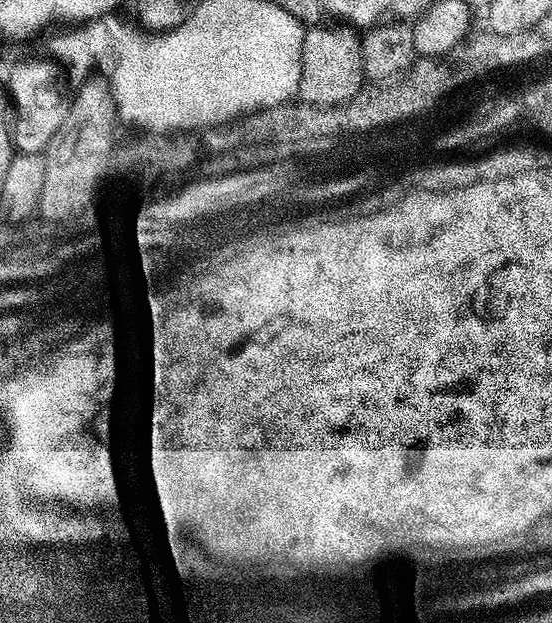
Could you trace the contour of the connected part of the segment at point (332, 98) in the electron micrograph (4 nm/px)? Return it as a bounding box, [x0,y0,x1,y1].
[298,26,365,104]

